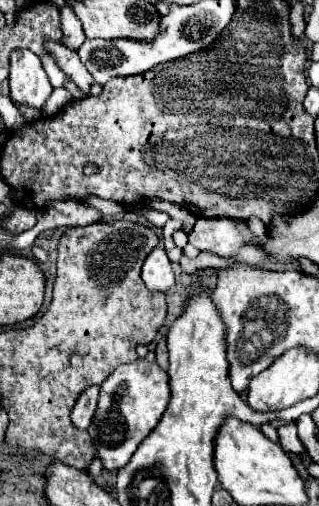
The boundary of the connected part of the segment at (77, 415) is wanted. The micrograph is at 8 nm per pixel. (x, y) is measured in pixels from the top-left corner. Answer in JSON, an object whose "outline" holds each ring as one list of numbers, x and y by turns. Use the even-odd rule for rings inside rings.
{"outline":[[99,386,87,388,75,402,75,408,71,412,71,422,77,430,89,428,89,420,93,418,93,408,97,408,97,392,99,392]]}

